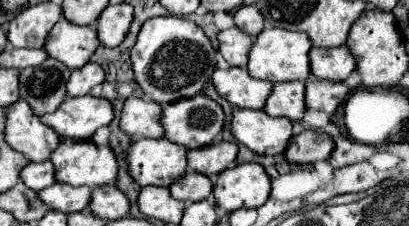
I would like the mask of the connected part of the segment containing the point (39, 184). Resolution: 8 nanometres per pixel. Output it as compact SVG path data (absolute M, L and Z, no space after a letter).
M48 160L46 162L38 162L38 164L30 162L30 164L26 164L22 168L20 180L30 190L36 190L36 192L44 190L44 188L48 188L48 186L54 184L54 168L52 168L52 164L48 164Z

